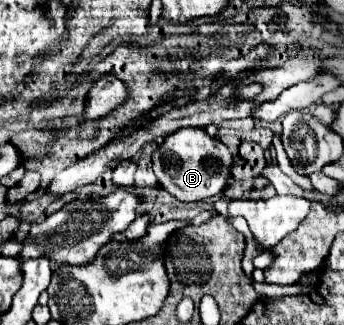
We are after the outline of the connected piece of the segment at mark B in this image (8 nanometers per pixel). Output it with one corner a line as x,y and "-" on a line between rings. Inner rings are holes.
183,128
165,136
163,144
153,152
153,170
159,184
183,202
205,200
209,196
221,194
229,184
229,168
233,164
231,152
219,138
211,138
205,128

